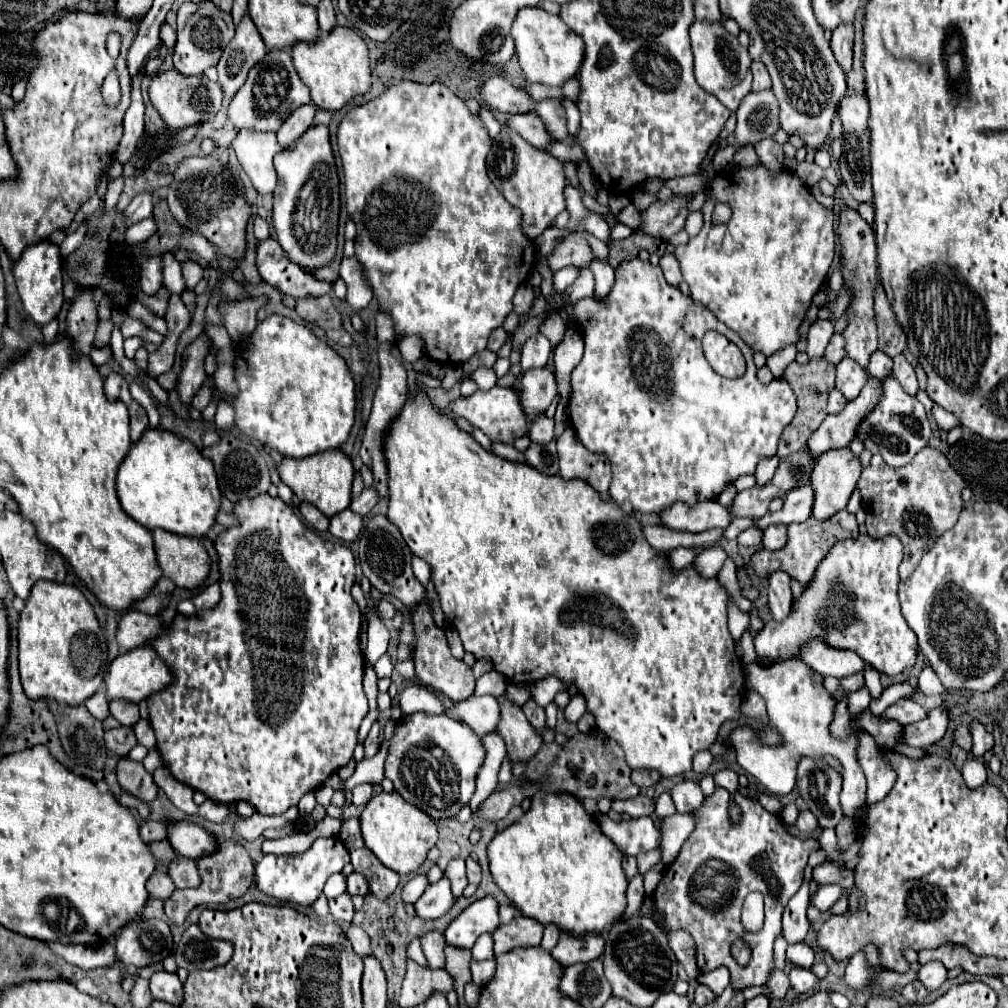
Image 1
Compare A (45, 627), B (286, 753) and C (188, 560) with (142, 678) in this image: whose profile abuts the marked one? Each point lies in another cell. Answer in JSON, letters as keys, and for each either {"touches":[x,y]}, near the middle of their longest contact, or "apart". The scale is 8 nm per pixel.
{"A":{"touches":[102,678]},"B":{"touches":[166,667]},"C":"apart"}

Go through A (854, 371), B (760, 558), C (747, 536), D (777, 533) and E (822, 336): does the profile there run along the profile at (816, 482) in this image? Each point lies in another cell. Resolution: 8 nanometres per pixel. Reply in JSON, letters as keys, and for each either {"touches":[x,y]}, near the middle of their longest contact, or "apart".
{"A":"apart","B":{"touches":[829,517]},"C":"apart","D":"apart","E":"apart"}

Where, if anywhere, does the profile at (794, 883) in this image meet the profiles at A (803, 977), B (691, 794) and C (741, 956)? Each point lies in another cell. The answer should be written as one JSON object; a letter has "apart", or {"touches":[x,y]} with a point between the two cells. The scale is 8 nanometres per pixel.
{"A":"apart","B":{"touches":[698,806]},"C":{"touches":[748,949]}}

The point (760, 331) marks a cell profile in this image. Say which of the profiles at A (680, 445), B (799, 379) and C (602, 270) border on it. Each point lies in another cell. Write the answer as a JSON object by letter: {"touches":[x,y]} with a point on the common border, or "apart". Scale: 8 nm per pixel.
{"A":{"touches":[714,315]},"B":"apart","C":"apart"}

